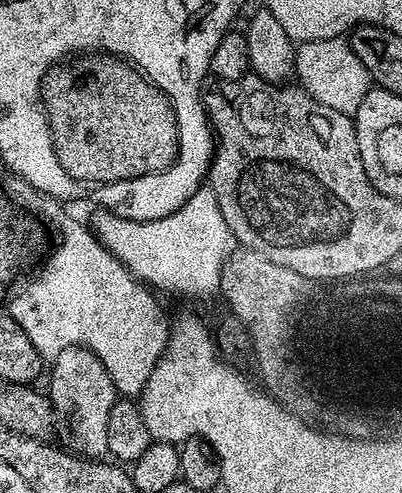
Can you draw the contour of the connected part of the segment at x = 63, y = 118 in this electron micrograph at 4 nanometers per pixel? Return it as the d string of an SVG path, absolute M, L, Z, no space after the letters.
M95 51L52 65L43 77L41 108L47 114L47 126L57 159L74 181L124 181L161 173L174 163L179 150L175 113L167 96L134 65L110 53Z

